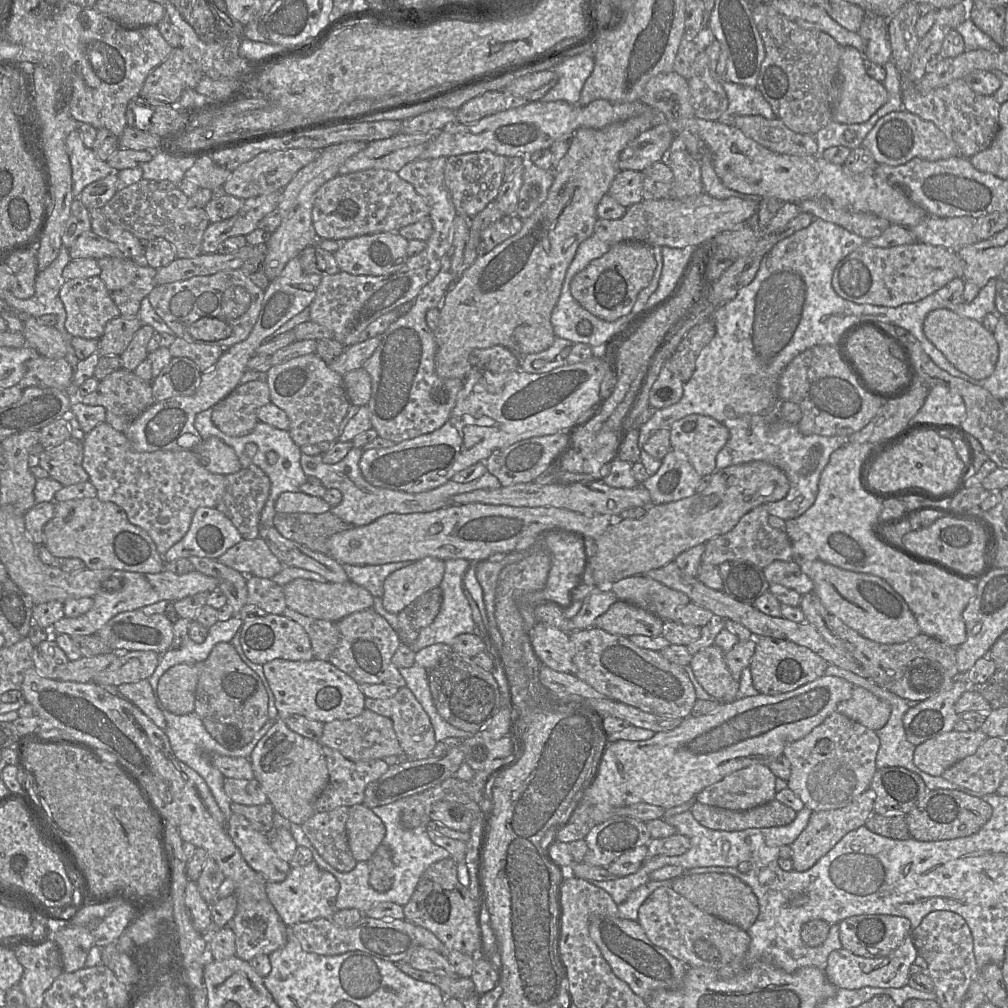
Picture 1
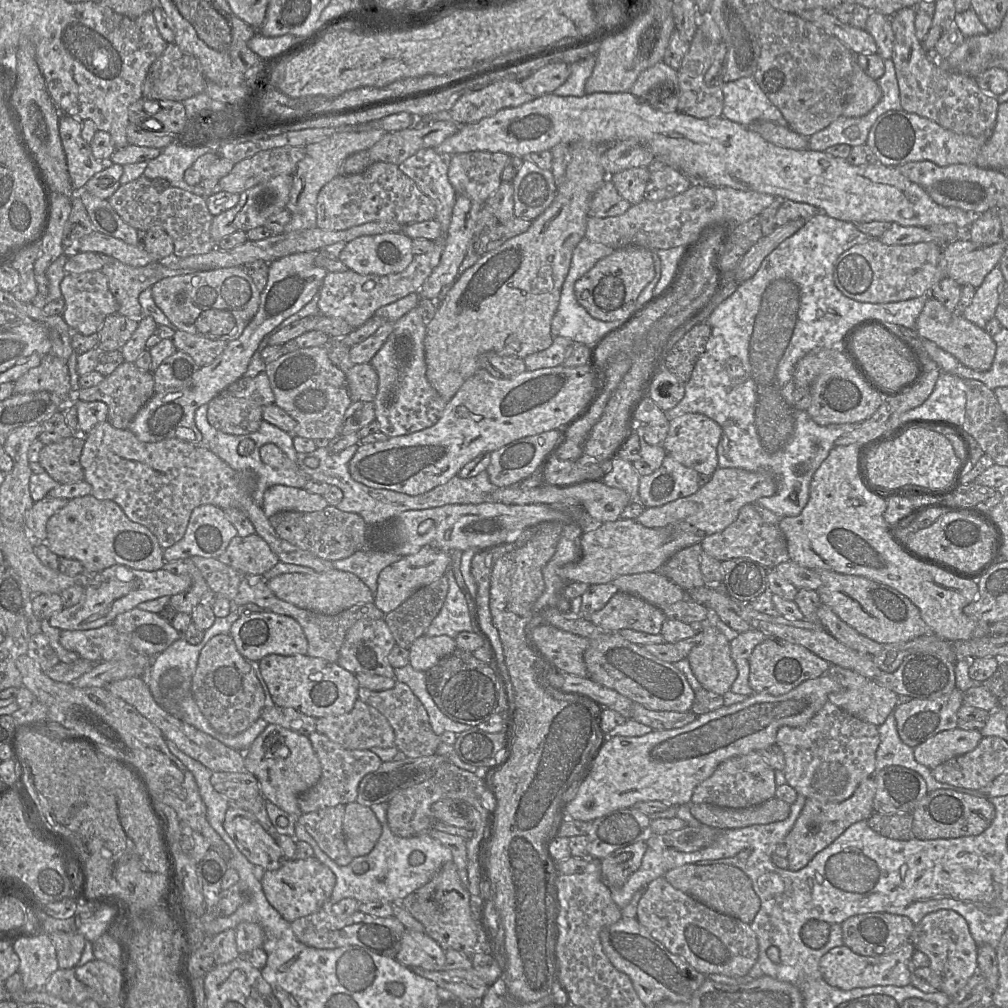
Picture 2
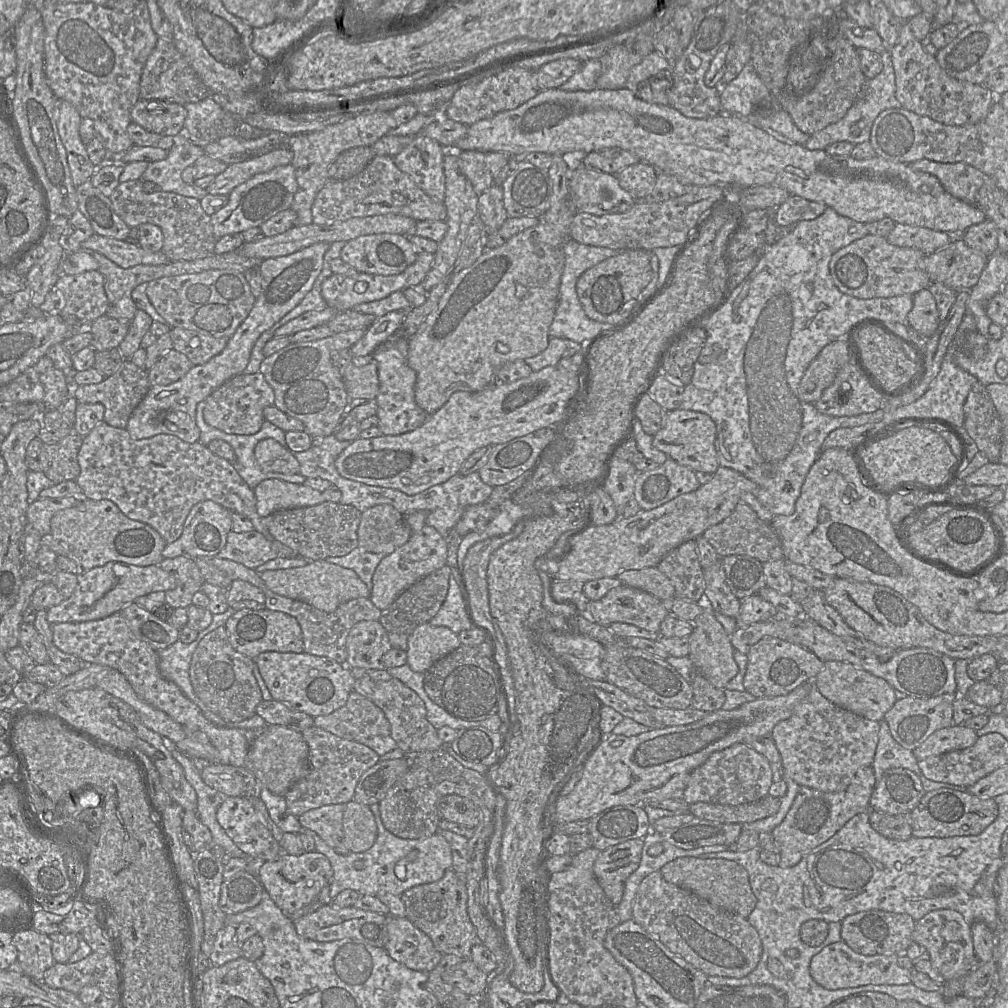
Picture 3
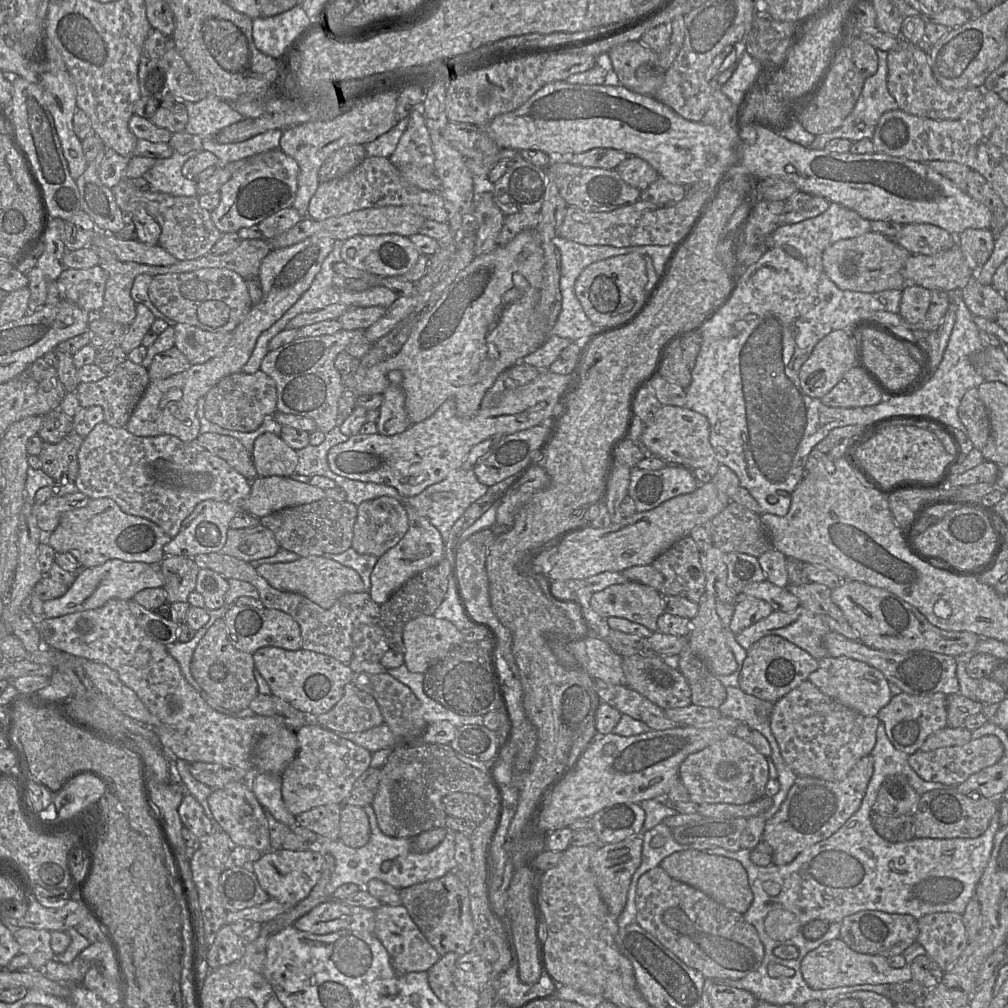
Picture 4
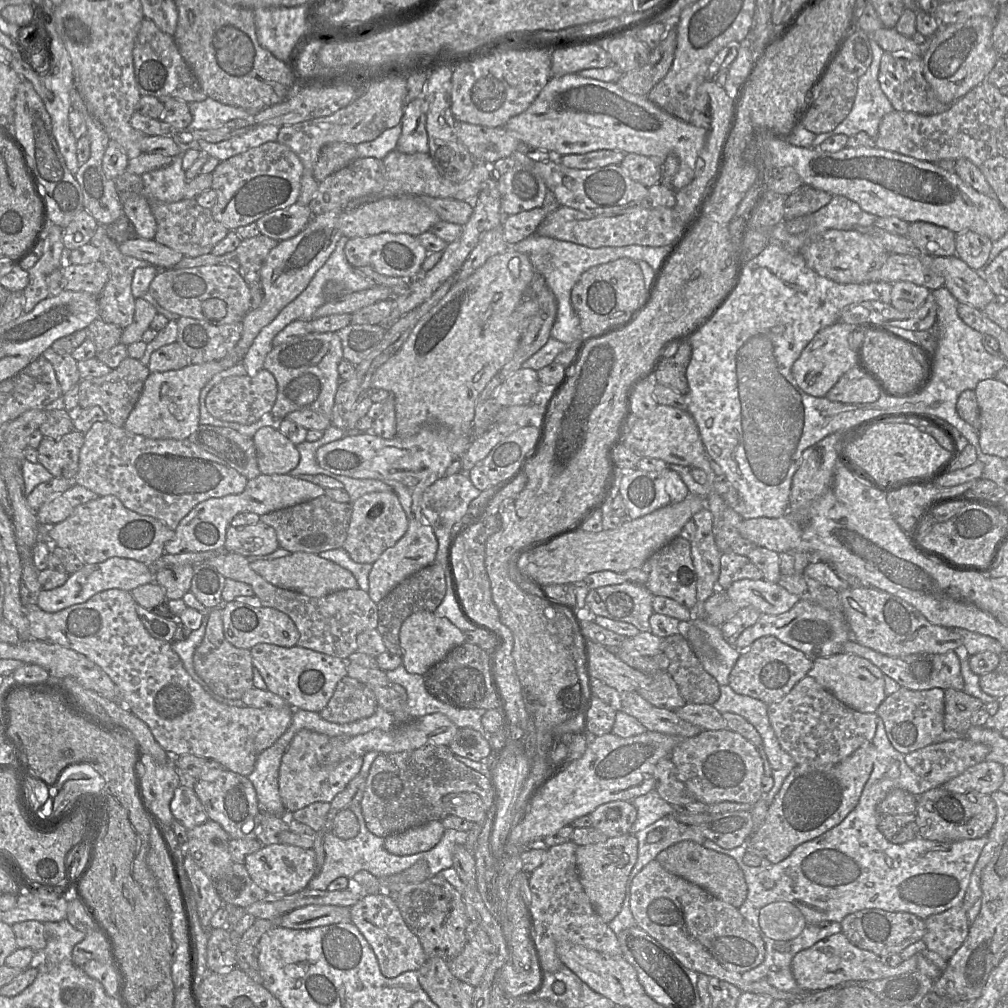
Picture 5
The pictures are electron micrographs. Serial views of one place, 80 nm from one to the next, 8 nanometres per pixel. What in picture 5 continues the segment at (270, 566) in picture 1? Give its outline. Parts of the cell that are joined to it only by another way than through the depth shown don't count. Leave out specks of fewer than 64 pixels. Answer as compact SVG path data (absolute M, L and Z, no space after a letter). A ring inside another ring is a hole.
M259 521L246 526L229 526L224 550L245 557L270 554L278 549L279 542L273 527Z

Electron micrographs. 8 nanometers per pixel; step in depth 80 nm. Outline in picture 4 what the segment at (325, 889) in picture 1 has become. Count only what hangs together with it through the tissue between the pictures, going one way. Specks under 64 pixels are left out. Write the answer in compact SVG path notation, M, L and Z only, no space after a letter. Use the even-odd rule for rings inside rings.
M271 849L262 853L261 857L252 863L252 871L256 875L262 889L270 896L288 907L293 907L308 897L319 882L324 867L324 857L318 849L306 851L291 851L286 849Z

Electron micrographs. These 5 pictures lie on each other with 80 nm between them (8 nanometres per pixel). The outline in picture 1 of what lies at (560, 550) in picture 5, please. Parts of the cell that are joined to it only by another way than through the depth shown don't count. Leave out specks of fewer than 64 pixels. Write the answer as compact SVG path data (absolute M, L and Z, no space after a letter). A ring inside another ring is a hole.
M764 461L717 470L703 491L679 501L651 505L642 518L622 519L610 525L599 538L584 539L587 564L582 583L613 584L663 567L682 552L727 533L753 508L783 499L789 488L785 473Z

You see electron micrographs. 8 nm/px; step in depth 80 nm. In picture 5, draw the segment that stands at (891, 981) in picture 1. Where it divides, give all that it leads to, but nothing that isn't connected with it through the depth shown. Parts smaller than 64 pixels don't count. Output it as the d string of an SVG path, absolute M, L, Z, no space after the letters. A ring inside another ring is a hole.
M842 931L818 941L808 949L798 952L791 962L793 977L799 989L803 992L817 992L842 986L845 983L883 979L915 970L917 970L916 954L902 961L898 966L891 967L884 964L880 956L852 944Z

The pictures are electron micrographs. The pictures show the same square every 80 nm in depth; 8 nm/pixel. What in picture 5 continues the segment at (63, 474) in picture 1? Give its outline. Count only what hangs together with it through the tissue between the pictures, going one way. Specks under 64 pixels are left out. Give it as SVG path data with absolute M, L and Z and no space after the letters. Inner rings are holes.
M72 430L58 439L44 437L37 448L38 462L54 478L74 480L78 472L84 435L77 430Z

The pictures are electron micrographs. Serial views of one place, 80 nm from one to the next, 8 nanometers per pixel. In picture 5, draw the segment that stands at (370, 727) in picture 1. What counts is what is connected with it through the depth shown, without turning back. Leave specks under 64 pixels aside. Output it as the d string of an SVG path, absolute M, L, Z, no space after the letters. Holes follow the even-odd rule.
M346 675L342 678L320 716L333 723L346 724L372 716L378 707L374 693Z

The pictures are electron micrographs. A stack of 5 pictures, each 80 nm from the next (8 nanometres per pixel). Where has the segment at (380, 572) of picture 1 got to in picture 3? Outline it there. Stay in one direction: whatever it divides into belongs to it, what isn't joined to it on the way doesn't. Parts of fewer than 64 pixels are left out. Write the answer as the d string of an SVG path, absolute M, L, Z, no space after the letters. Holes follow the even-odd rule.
M356 547L345 556L327 557L325 560L355 571L366 584L369 591L371 591L374 571L384 556L381 553L372 553L363 548Z

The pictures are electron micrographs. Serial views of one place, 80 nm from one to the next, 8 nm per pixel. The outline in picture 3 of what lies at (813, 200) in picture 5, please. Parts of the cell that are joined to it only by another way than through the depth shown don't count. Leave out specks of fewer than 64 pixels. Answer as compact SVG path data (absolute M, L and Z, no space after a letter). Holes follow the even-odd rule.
M790 196L775 209L775 219L781 228L788 228L799 221L813 220L825 212L828 206L800 196Z

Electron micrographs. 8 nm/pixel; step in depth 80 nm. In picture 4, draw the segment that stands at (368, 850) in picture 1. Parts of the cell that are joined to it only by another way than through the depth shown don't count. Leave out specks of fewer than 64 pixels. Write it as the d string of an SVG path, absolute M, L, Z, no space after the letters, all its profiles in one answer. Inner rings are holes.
M343 805L340 813L339 841L351 848L360 848L370 839L370 824L364 807Z

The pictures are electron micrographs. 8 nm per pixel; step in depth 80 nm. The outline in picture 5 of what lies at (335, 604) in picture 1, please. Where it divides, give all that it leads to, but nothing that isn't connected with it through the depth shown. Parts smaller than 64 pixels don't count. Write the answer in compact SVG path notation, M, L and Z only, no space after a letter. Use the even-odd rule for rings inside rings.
M294 552L281 558L251 562L250 567L277 587L294 590L315 598L340 590L358 588L357 580L351 571L315 553Z

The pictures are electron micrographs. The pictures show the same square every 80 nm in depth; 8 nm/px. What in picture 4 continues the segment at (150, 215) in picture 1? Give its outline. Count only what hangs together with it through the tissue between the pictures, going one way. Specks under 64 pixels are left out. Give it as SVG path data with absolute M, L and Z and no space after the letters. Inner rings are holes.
M123 178L111 188L115 201L126 215L136 208L144 208L160 225L158 245L172 254L177 260L194 260L209 253L222 234L211 220L210 212L200 207L198 196L173 196L162 192L141 191Z

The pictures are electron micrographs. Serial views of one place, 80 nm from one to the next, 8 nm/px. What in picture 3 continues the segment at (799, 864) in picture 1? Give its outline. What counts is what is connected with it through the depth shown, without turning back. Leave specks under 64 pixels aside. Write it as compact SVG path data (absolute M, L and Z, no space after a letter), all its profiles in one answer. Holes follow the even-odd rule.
M872 766L860 768L848 787L839 792L824 792L800 786L794 801L783 821L776 826L771 836L780 848L780 867L791 867L813 848L830 839L855 815L870 810L870 799L876 786Z

